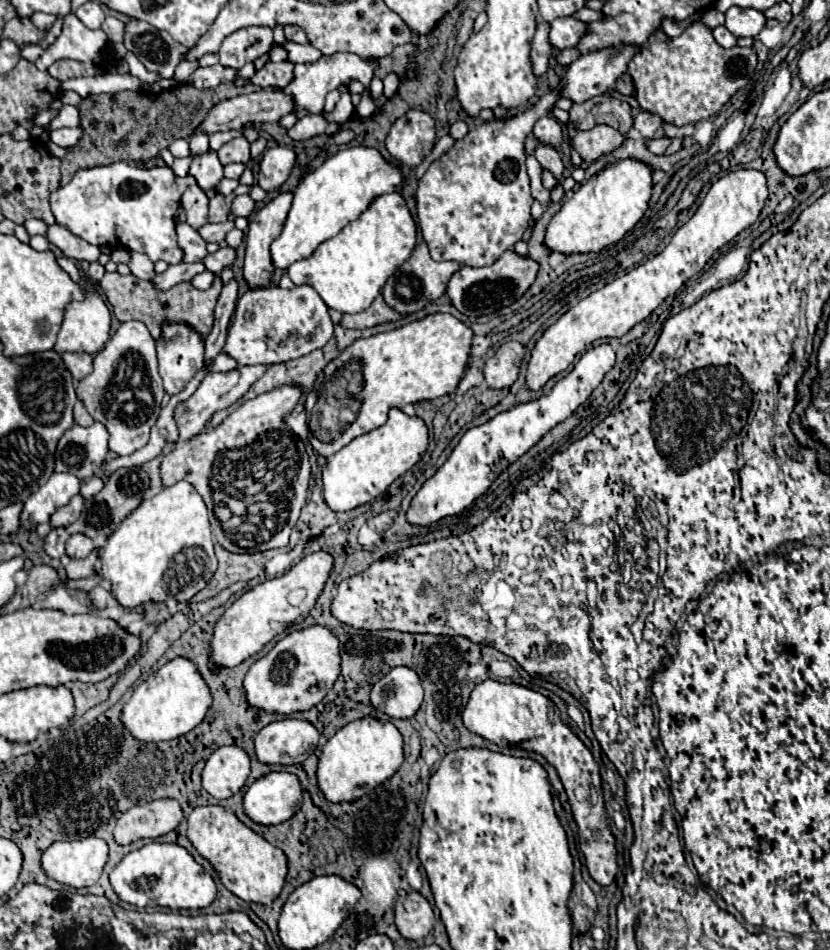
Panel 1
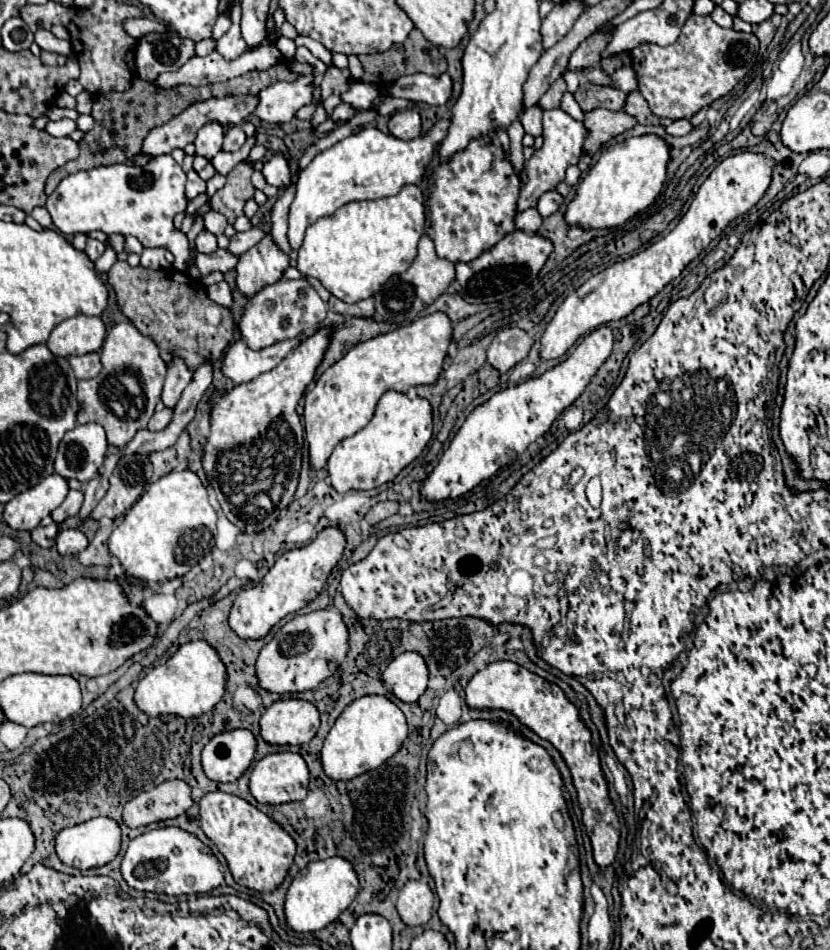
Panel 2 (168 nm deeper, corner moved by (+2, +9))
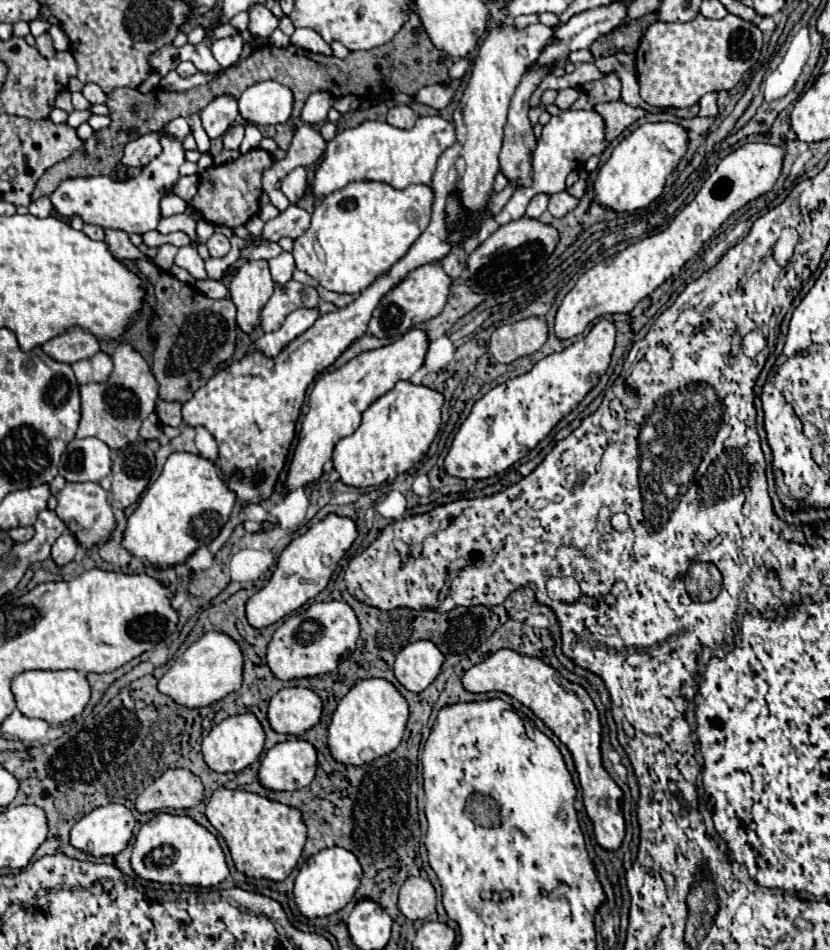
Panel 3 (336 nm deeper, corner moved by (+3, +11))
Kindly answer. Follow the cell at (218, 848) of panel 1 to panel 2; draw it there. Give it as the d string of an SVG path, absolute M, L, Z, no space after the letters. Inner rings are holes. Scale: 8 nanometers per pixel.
M222 791L206 793L200 799L200 825L208 839L212 839L226 857L234 881L248 889L256 889L260 893L274 891L294 863L296 843L290 833L242 797Z

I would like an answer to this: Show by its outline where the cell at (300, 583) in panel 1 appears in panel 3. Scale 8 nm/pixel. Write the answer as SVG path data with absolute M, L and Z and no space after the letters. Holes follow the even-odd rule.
M327 515L325 519L309 527L305 535L293 539L281 553L277 569L273 571L269 583L263 589L259 589L253 597L249 597L245 605L247 611L245 615L249 625L255 629L263 629L279 621L287 613L299 609L305 601L309 601L317 593L321 593L327 587L327 581L331 579L335 563L339 563L345 551L353 545L355 537L357 537L357 527L351 519Z

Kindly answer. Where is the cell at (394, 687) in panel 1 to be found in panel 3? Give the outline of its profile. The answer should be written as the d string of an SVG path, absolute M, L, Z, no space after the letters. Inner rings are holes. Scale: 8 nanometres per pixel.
M415 641L403 647L395 659L395 679L409 691L421 693L443 665L441 651L429 641Z

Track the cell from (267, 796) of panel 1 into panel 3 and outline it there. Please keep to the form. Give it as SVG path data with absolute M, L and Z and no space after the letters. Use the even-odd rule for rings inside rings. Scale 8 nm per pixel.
M283 741L269 749L259 767L259 783L271 791L297 791L313 781L317 751L309 741Z

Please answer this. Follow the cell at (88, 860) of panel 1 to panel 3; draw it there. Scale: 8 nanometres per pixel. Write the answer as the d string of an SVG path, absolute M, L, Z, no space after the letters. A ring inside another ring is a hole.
M117 803L97 807L73 825L71 845L93 857L113 857L127 847L133 825L135 819L127 807Z

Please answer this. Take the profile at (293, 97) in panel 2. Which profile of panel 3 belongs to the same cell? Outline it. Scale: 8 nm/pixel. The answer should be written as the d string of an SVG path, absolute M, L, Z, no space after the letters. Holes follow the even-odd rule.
M261 81L239 97L239 113L255 125L279 125L291 119L293 93L277 81Z

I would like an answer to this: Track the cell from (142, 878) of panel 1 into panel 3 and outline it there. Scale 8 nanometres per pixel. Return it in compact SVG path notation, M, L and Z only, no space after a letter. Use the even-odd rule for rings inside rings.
M169 813L155 815L139 829L131 853L131 867L145 881L195 887L215 887L229 875L217 837L191 817Z

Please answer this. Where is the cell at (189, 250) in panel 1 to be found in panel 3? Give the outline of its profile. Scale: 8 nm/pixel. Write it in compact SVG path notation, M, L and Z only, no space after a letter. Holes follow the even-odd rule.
M213 233L207 241L207 249L211 253L211 257L223 257L229 253L229 239L225 235L219 235L219 233Z

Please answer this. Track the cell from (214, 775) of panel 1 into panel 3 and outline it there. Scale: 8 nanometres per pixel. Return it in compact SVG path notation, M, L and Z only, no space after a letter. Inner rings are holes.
M253 713L235 715L215 725L211 733L203 739L203 759L209 765L209 769L217 773L237 773L259 759L263 743L265 743L265 733L257 717Z

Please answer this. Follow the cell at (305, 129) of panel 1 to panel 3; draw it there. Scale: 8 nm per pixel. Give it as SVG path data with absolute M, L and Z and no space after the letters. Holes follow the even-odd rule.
M453 81L449 85L423 87L421 91L417 91L413 95L413 101L423 103L423 105L429 105L433 109L445 109L451 103L451 99L453 99L453 95L455 95L455 91L457 91L459 85L461 85L461 81Z

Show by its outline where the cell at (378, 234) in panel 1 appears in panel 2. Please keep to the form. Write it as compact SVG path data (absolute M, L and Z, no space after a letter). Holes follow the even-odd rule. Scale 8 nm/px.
M406 185L394 197L352 201L350 205L342 205L342 209L334 213L334 217L320 217L314 225L306 229L304 243L298 249L298 269L302 275L320 279L322 285L334 297L346 303L356 303L372 297L392 275L398 275L412 265L424 229L426 229L426 207L424 207L424 195L418 185Z

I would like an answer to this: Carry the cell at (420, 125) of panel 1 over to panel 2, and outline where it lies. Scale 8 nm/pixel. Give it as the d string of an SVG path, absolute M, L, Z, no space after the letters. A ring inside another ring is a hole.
M406 109L406 111L398 111L390 117L388 129L398 139L414 139L422 133L422 121L416 111Z

